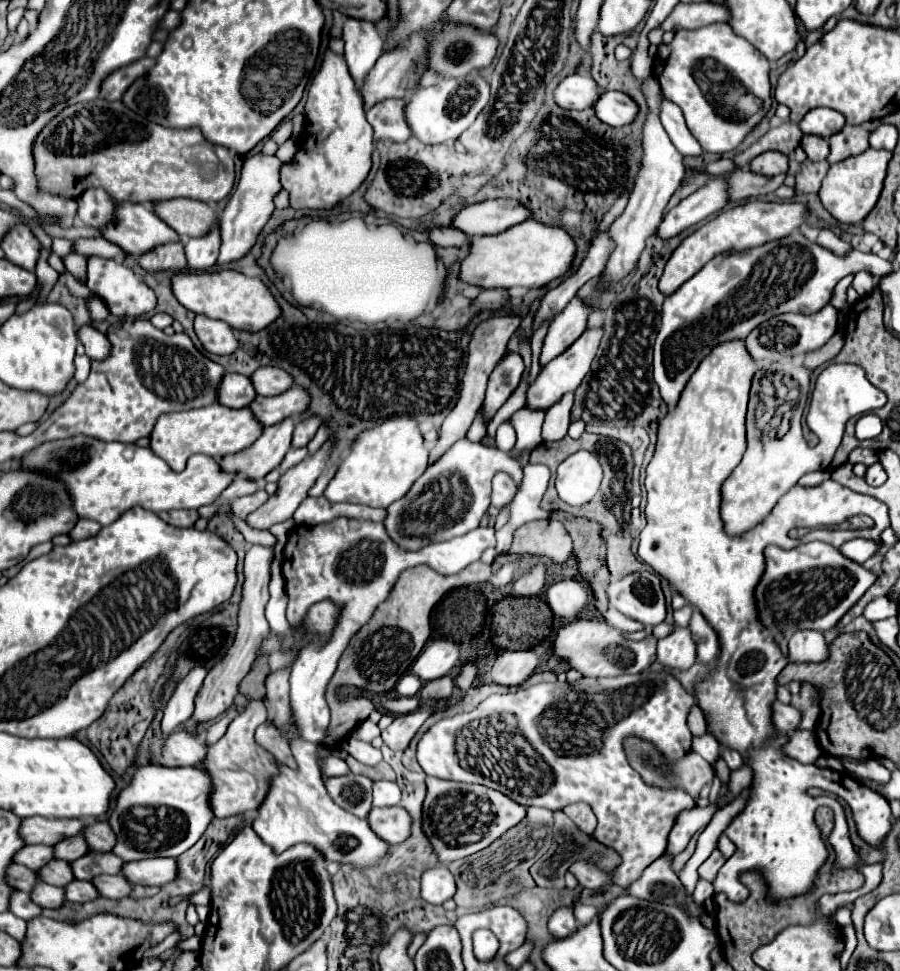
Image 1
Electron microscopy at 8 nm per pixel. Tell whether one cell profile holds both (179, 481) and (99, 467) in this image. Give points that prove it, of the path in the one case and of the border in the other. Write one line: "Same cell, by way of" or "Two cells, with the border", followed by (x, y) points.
Same cell, by way of (100, 464)

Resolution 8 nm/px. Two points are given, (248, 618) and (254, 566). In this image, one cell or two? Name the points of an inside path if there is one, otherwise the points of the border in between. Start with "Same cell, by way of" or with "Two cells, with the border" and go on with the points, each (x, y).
Same cell, by way of (250, 592)

